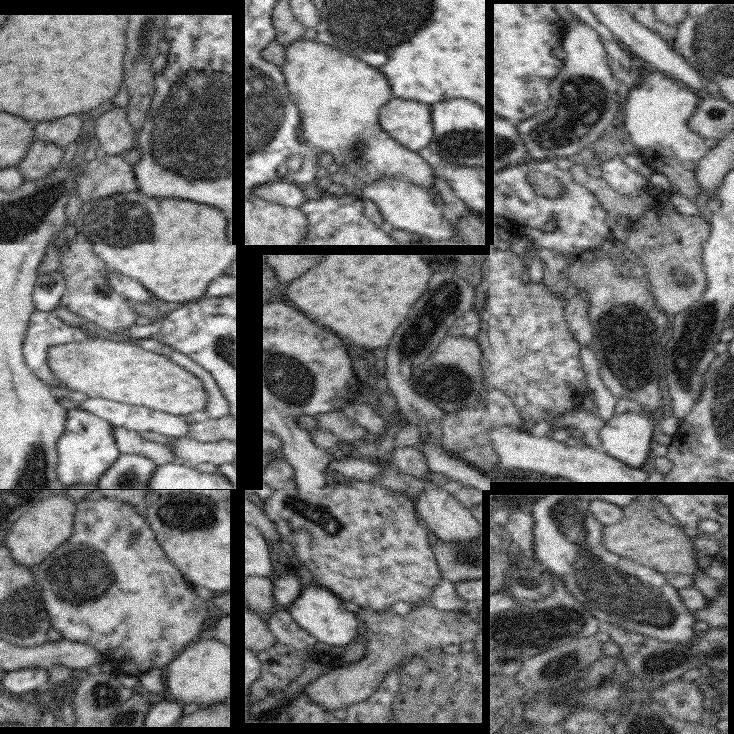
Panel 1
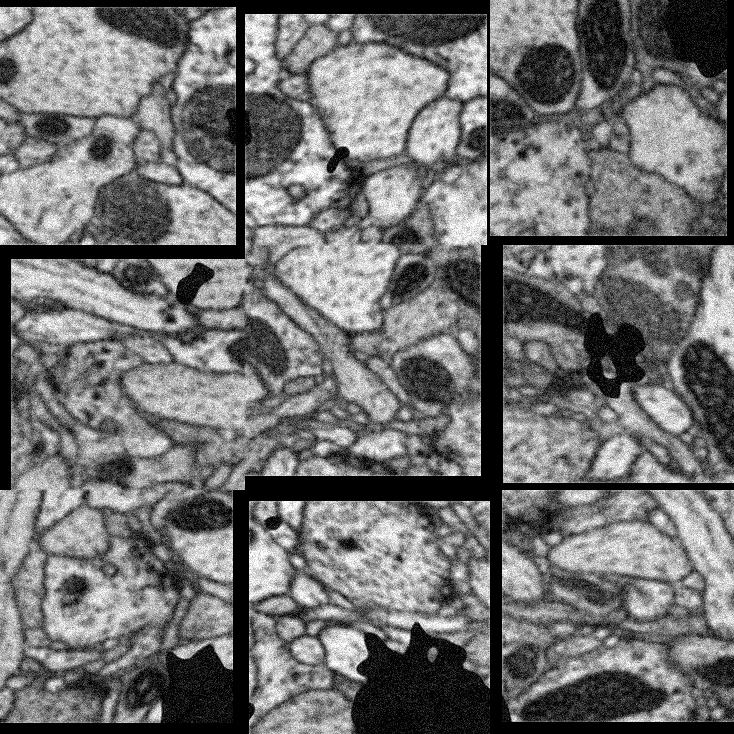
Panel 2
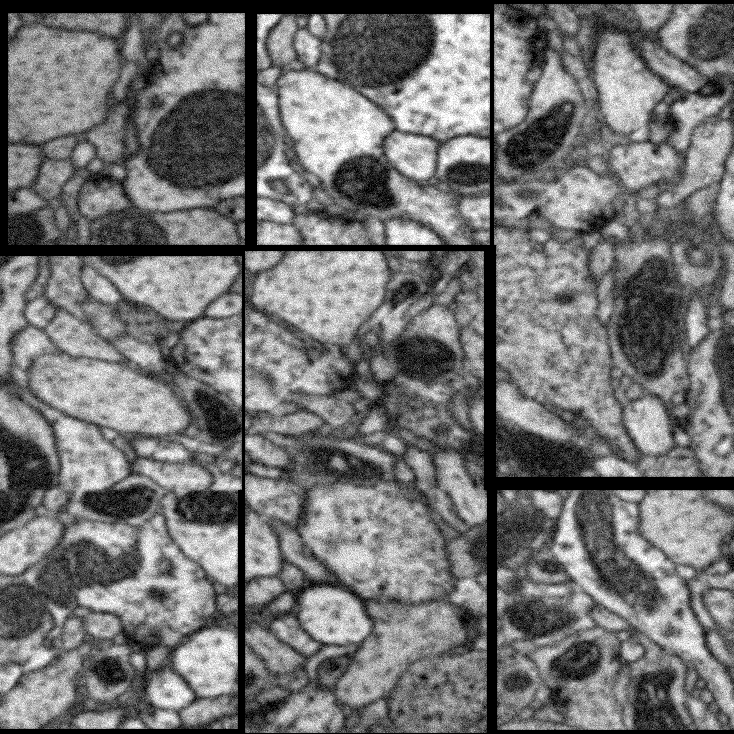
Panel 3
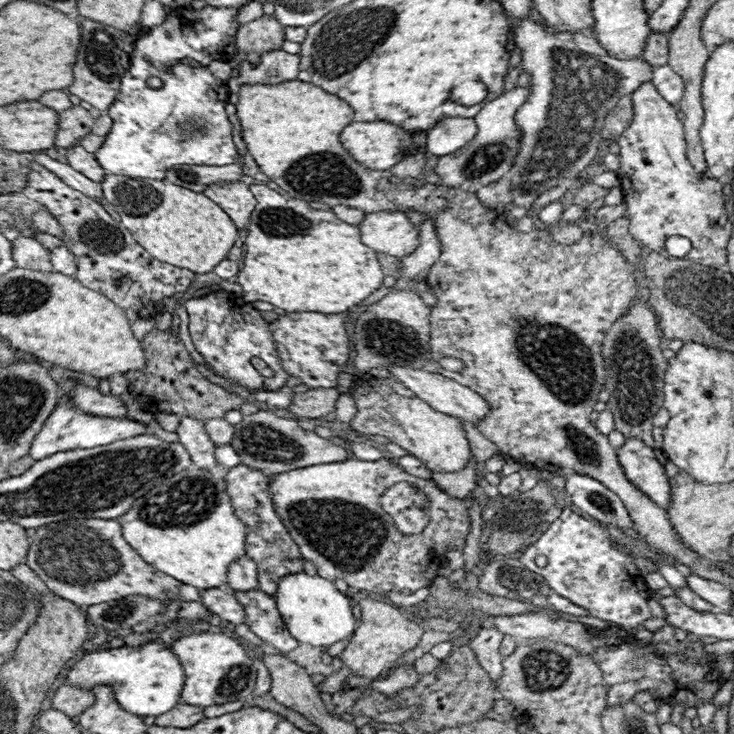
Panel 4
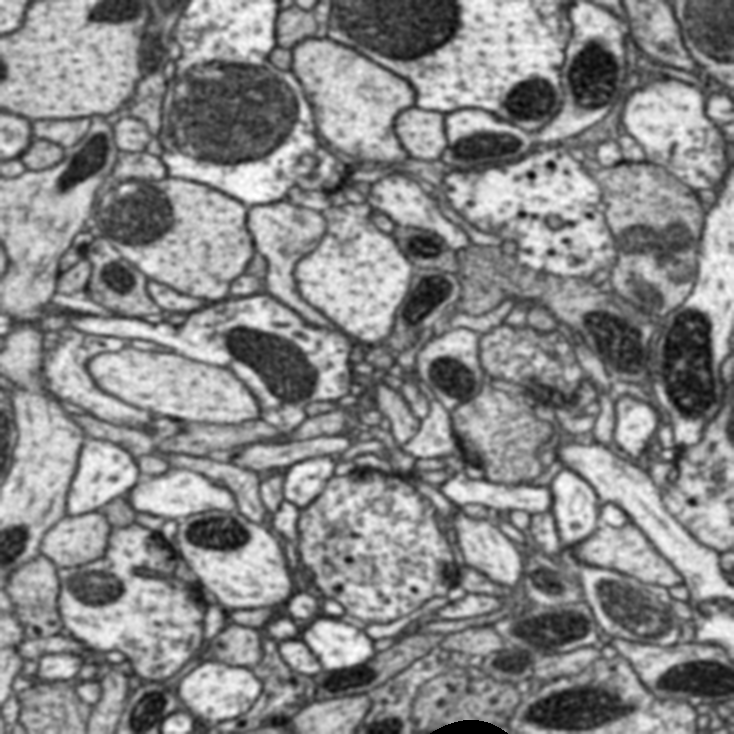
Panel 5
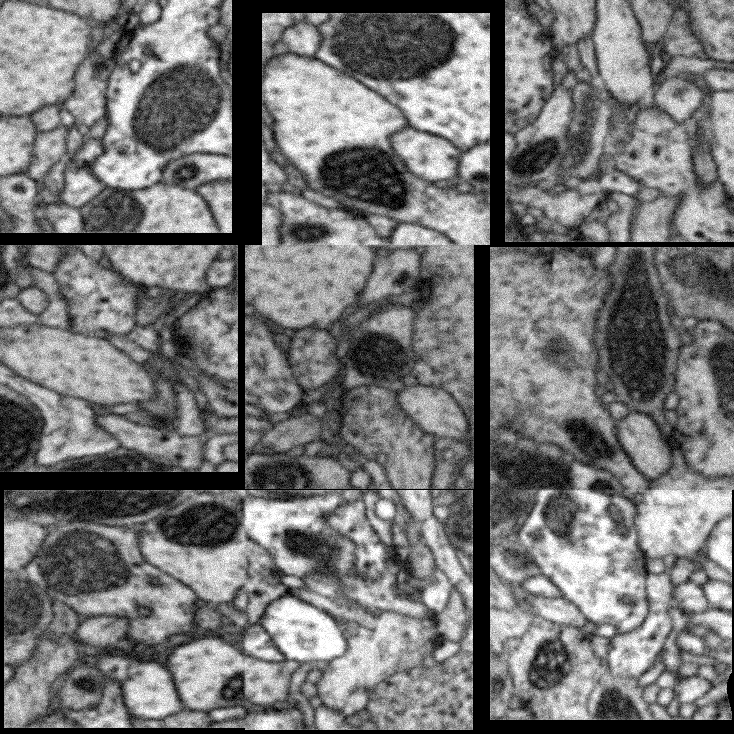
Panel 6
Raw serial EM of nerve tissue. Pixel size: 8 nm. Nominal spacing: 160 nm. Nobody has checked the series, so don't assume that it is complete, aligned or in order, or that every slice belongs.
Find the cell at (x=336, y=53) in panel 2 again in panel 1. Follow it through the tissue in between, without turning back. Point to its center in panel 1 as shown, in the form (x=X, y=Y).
(x=339, y=101)

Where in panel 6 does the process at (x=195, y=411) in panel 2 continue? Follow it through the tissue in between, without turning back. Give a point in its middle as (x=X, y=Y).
(x=88, y=369)

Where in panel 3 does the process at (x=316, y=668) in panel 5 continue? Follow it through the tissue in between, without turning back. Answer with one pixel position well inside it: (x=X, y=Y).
(x=286, y=628)

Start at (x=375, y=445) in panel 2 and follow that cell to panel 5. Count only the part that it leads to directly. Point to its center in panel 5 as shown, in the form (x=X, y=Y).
(x=434, y=438)

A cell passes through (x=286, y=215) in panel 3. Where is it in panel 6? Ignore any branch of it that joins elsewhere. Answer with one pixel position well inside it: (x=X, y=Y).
(x=190, y=171)

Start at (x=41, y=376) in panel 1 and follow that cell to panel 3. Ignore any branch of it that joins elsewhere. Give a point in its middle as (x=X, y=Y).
(x=31, y=343)

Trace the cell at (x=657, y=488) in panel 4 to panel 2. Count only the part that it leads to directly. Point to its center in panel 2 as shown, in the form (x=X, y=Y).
(x=664, y=407)

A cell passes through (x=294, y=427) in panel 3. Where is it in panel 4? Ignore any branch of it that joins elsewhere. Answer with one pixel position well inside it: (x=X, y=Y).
(x=310, y=406)

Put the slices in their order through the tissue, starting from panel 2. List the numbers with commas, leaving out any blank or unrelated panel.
2, 5, 1, 3, 6, 4

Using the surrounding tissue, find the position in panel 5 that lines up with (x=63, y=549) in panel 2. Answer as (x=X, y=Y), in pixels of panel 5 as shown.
(x=83, y=555)

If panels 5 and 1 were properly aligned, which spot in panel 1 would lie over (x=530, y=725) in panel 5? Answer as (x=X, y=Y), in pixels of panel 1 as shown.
(x=529, y=720)

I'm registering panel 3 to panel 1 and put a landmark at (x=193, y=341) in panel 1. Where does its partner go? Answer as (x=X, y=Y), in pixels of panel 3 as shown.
(x=201, y=363)

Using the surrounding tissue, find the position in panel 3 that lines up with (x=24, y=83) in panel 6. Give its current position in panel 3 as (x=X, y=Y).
(x=37, y=109)

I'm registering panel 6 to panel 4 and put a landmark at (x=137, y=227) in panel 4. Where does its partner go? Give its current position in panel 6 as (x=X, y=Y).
(x=117, y=252)

